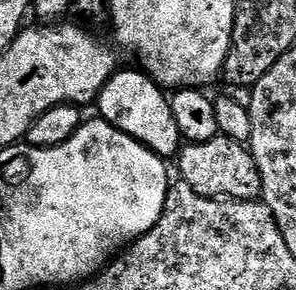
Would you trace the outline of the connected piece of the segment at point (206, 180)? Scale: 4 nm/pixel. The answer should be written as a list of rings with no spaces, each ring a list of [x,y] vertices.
[[[216,135],[208,142],[199,144],[187,143],[177,153],[178,172],[181,183],[189,186],[196,194],[211,198],[225,198],[228,200],[258,200],[262,195],[260,172],[256,170],[256,162],[252,158],[249,147],[241,140],[231,140],[229,136]]]

